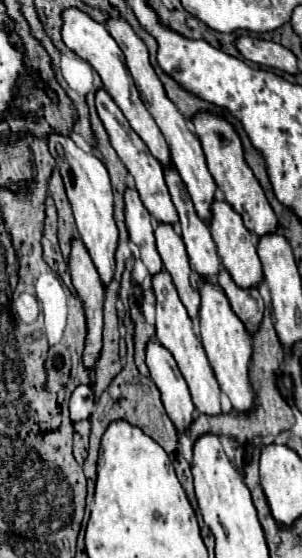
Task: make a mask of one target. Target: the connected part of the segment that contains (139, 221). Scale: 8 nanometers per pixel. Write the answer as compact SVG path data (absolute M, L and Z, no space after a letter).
M125 188L125 222L127 222L131 242L135 242L139 246L143 264L149 268L151 274L159 272L163 268L163 264L161 264L159 252L155 248L153 218L149 214L149 210L145 210L135 188Z

